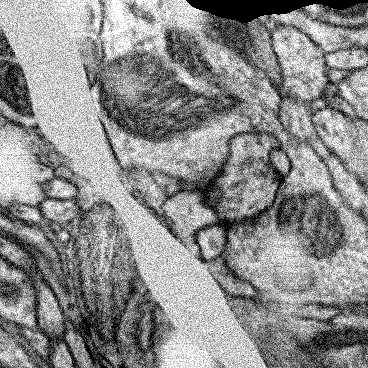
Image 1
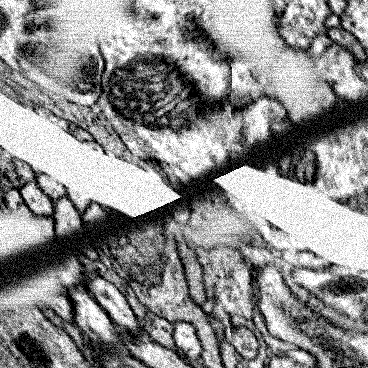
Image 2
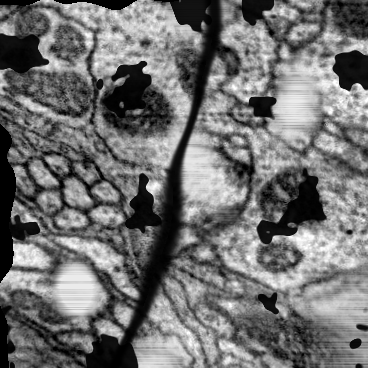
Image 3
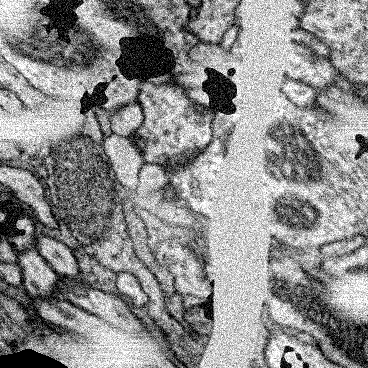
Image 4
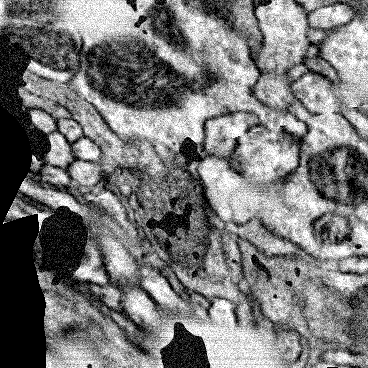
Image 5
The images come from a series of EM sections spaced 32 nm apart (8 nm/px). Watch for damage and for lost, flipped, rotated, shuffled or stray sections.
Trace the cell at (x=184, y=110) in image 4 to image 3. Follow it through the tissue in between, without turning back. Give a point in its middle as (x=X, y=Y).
(x=213, y=191)

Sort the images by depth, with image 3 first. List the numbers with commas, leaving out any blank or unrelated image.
3, 4, 2, 5, 1

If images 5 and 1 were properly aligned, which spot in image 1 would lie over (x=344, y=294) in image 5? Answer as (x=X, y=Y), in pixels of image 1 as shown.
(x=303, y=340)

